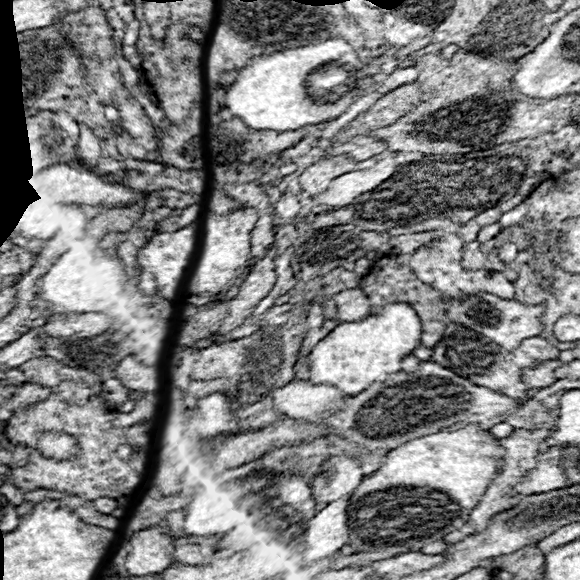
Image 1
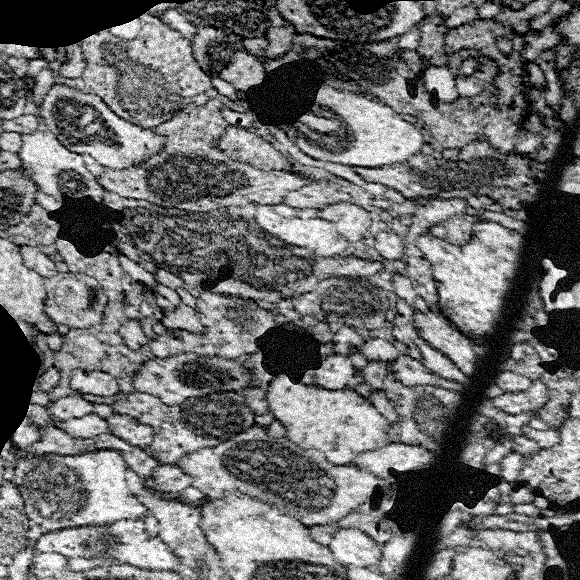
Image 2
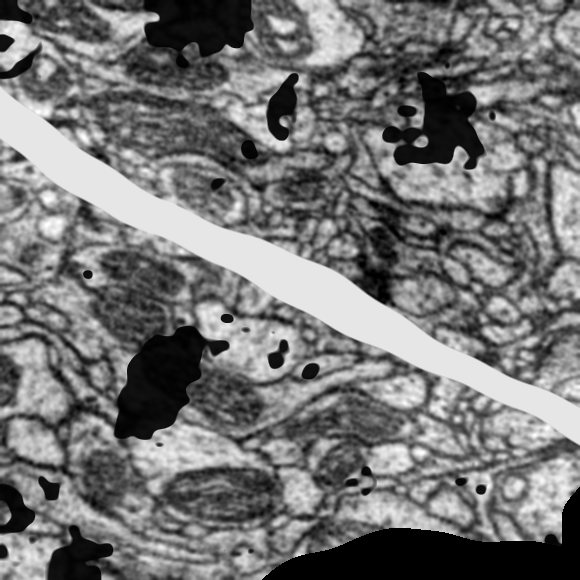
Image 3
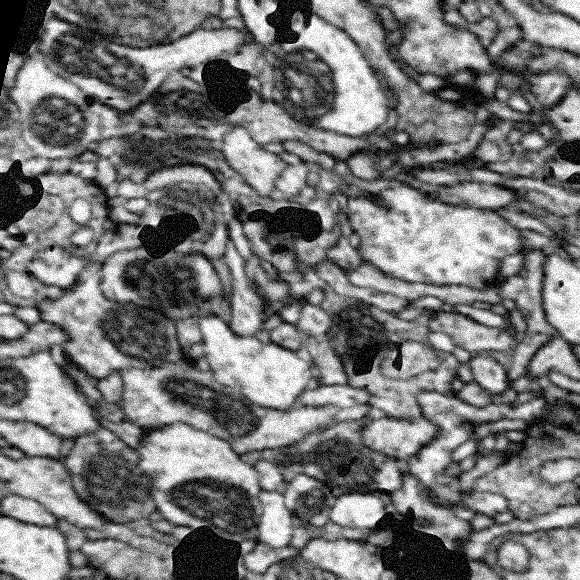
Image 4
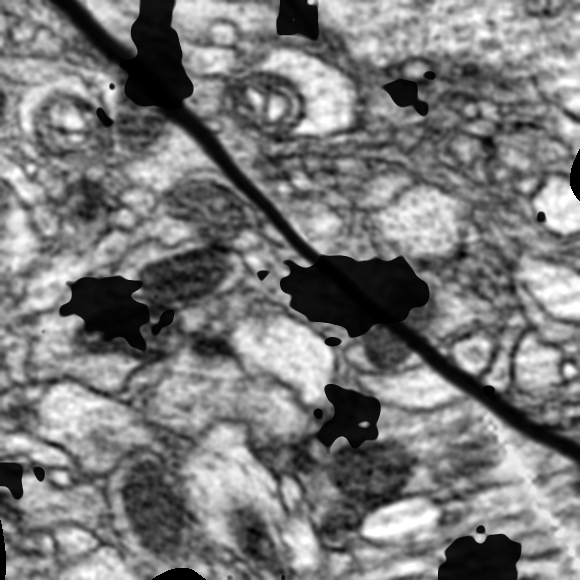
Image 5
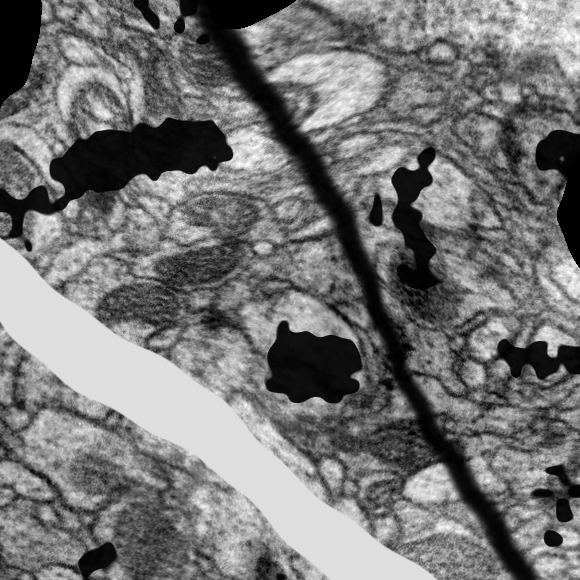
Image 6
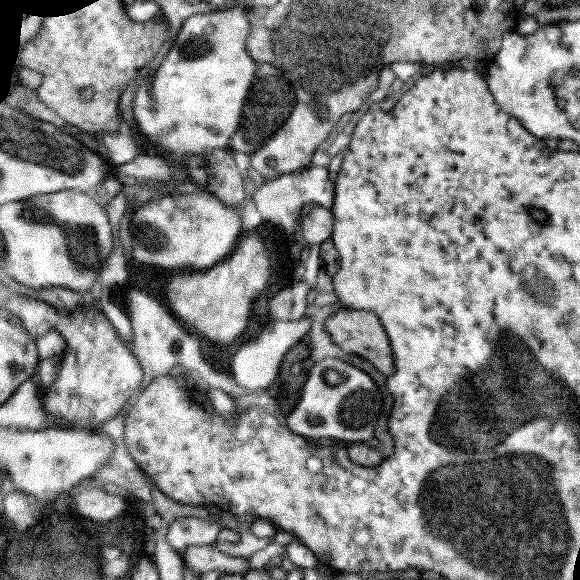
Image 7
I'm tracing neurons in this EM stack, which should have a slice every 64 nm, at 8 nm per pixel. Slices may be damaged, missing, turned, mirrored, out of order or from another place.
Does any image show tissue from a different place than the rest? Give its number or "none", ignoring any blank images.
7

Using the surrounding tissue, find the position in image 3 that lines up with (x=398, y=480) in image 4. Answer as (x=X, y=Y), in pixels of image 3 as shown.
(x=422, y=428)

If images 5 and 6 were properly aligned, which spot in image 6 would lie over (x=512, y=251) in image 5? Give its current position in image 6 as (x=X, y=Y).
(x=537, y=243)

